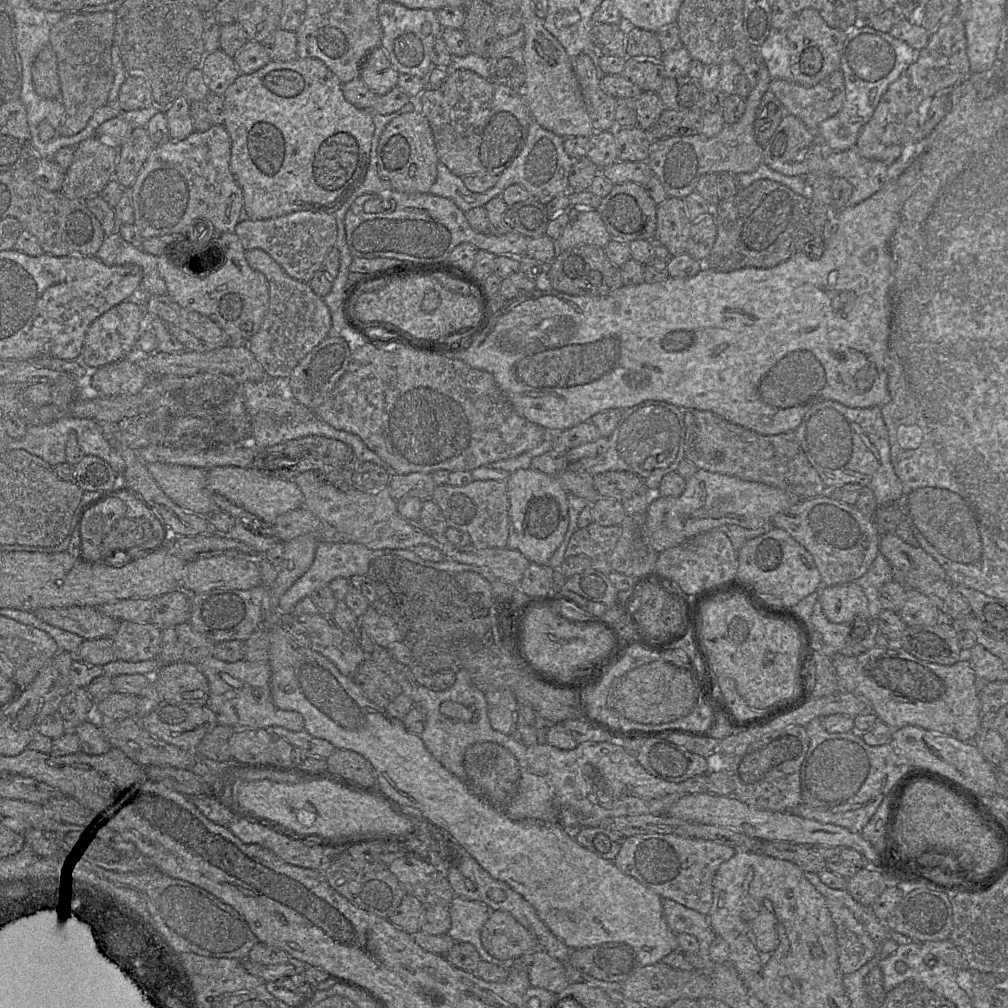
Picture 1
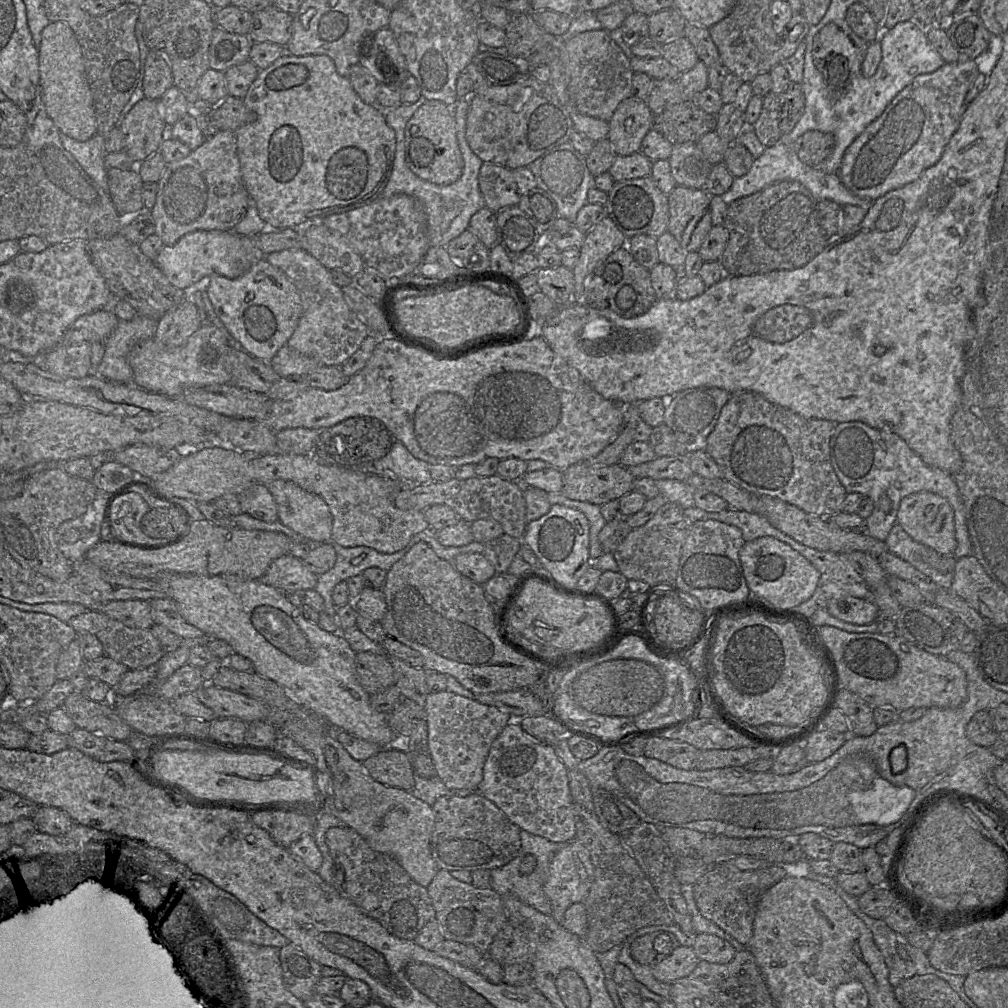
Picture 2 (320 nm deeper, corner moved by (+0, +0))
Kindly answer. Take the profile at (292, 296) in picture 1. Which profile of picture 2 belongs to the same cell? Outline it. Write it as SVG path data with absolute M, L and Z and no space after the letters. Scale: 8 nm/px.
M287 249L269 253L264 257L271 265L279 268L295 285L302 304L302 314L298 325L287 341L286 345L296 351L315 358L324 366L341 366L360 347L367 336L368 327L359 320L347 305L342 288L332 280L330 270L323 266L316 258L302 249Z

